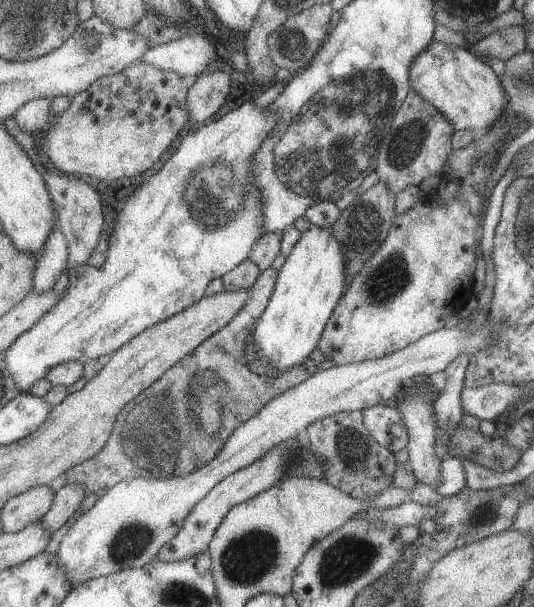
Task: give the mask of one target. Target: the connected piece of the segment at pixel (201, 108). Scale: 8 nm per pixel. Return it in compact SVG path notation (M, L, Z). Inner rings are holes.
M217 65L215 70L202 72L187 89L185 104L189 111L189 119L203 122L216 113L228 95L230 87L229 70Z

